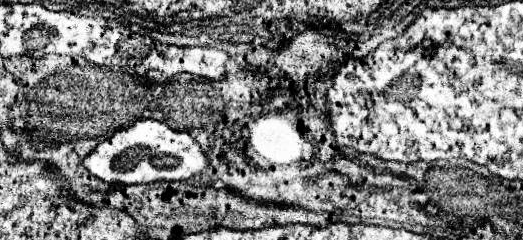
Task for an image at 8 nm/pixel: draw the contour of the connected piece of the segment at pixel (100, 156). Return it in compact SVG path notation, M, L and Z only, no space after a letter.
M143 119L99 143L97 149L85 157L85 167L91 175L109 183L139 185L155 181L189 181L209 167L209 157L187 131L175 131L157 119Z

